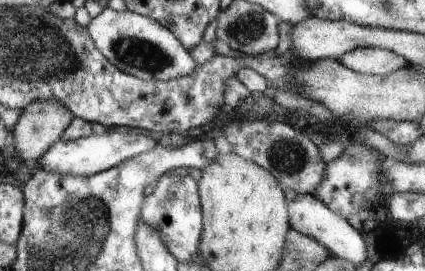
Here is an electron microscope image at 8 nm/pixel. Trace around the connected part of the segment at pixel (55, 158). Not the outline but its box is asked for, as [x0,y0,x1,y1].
[34,130,155,177]

